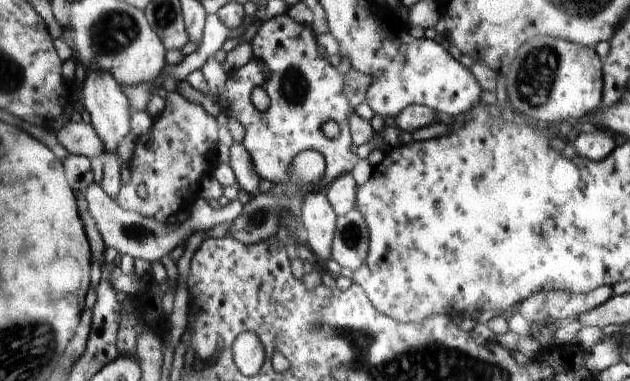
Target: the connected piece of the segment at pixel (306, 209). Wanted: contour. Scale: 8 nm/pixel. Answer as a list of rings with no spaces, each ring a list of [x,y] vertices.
[[[325,191],[307,193],[301,207],[301,221],[307,229],[307,247],[317,255],[321,263],[331,259],[335,233],[339,225],[339,213],[331,205],[331,199]]]

